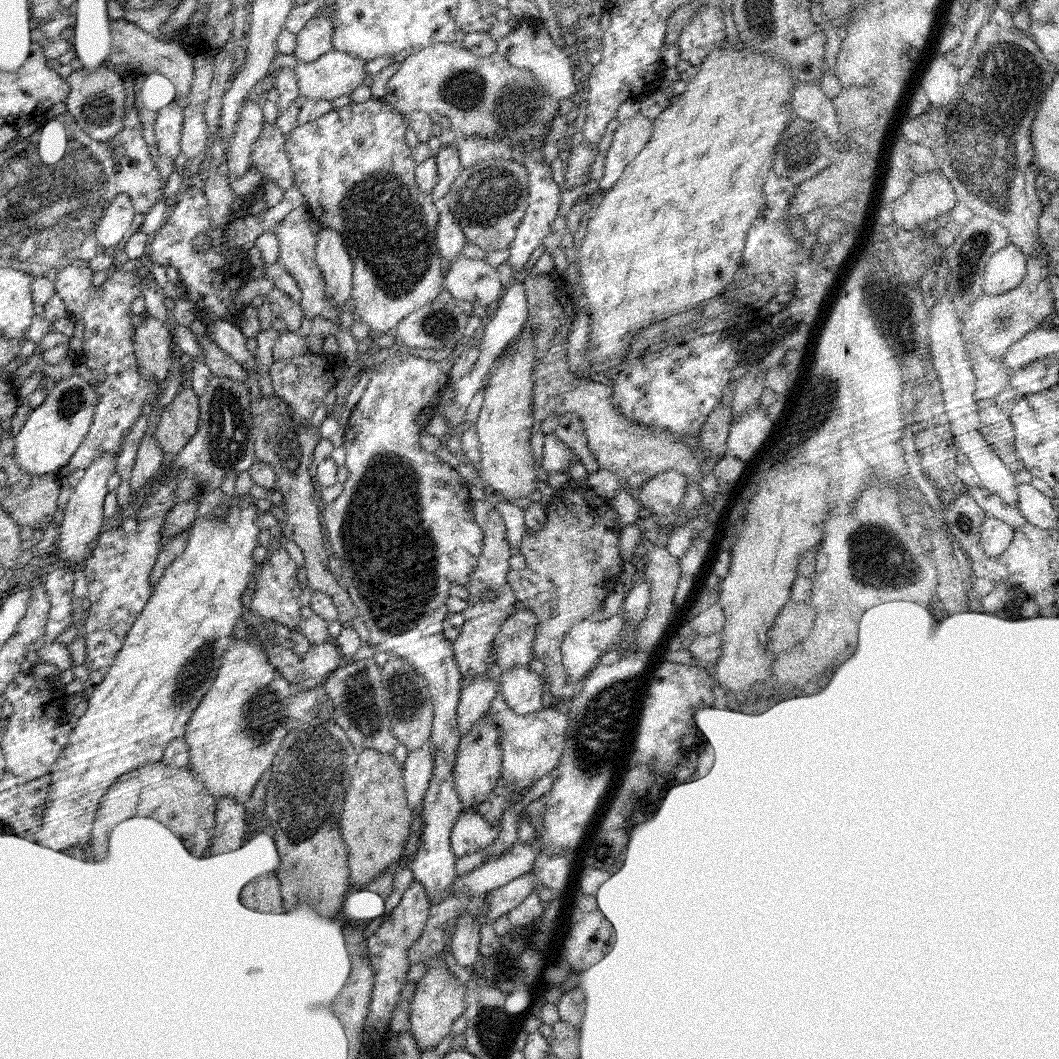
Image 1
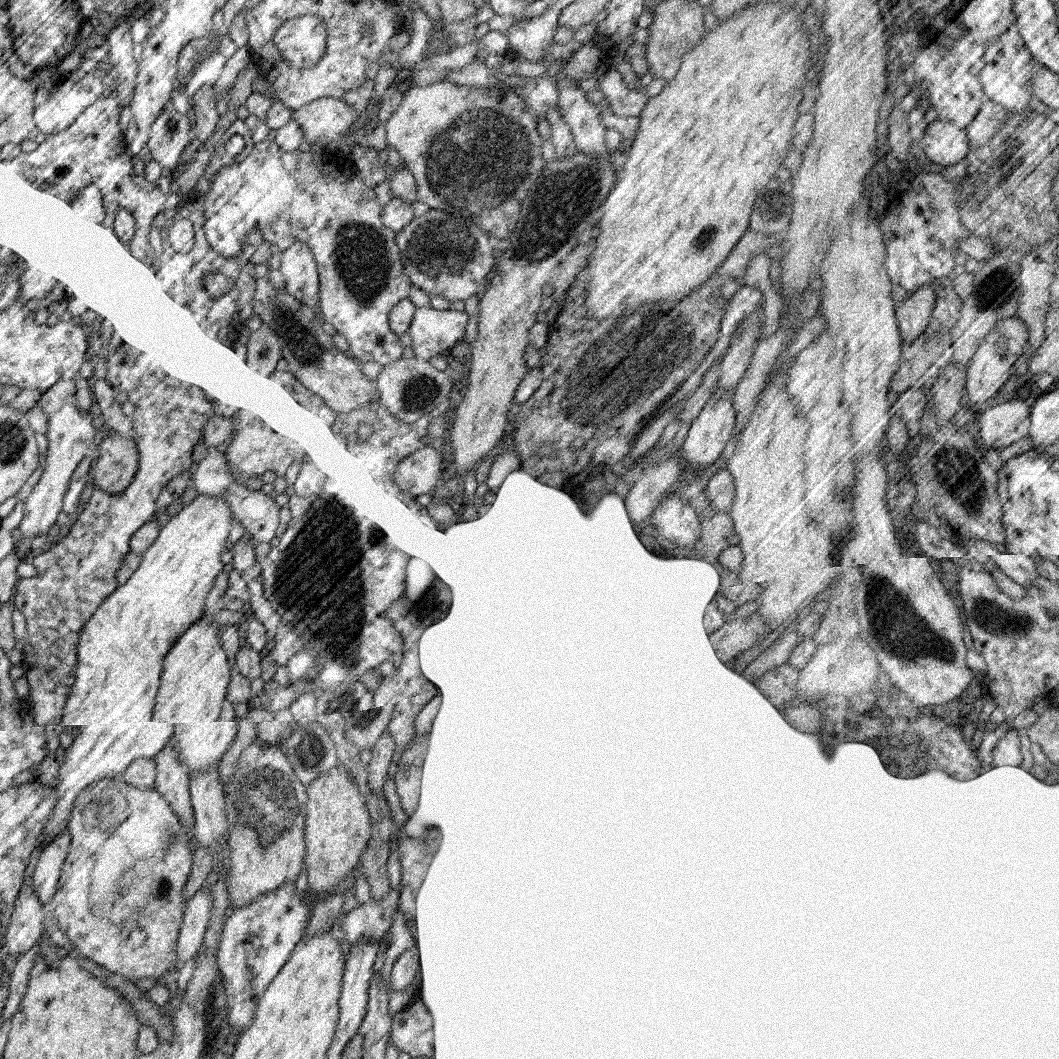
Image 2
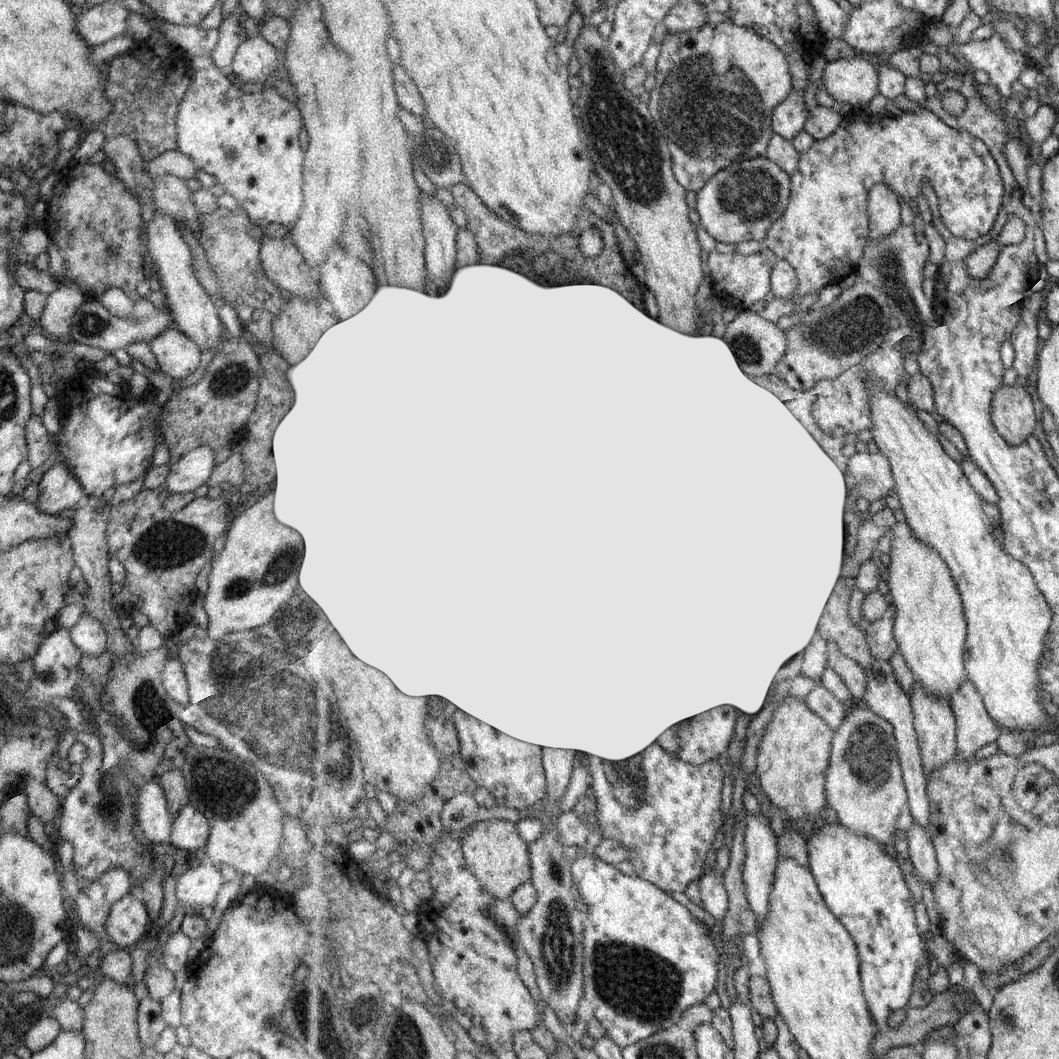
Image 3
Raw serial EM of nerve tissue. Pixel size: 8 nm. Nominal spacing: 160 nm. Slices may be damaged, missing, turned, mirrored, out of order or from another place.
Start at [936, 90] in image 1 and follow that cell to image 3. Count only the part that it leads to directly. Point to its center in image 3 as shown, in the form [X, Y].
[253, 59]

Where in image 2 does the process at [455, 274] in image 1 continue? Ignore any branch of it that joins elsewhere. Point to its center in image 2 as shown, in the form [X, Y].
[433, 333]

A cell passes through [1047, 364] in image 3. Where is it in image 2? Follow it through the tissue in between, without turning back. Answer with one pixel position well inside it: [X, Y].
[71, 433]

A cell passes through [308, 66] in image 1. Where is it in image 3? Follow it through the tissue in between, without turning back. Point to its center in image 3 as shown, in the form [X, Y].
[853, 81]

